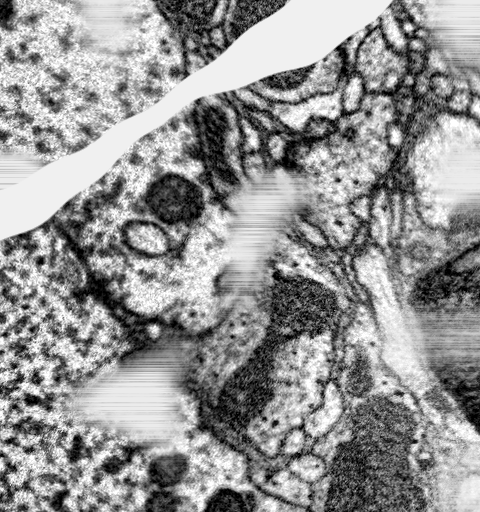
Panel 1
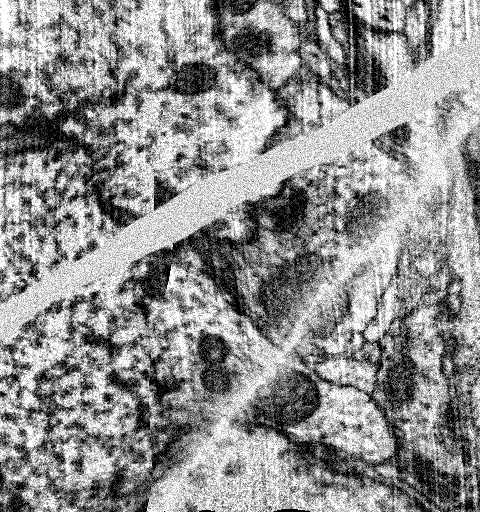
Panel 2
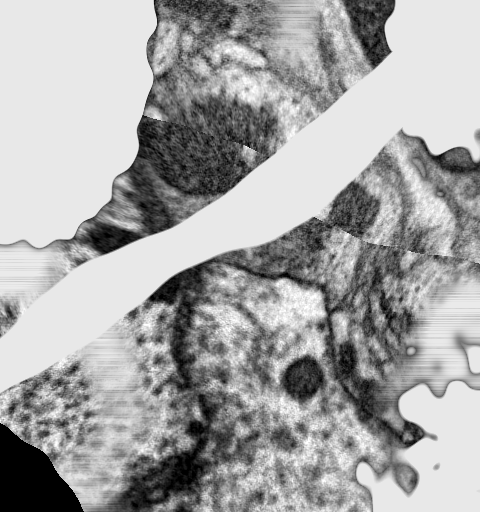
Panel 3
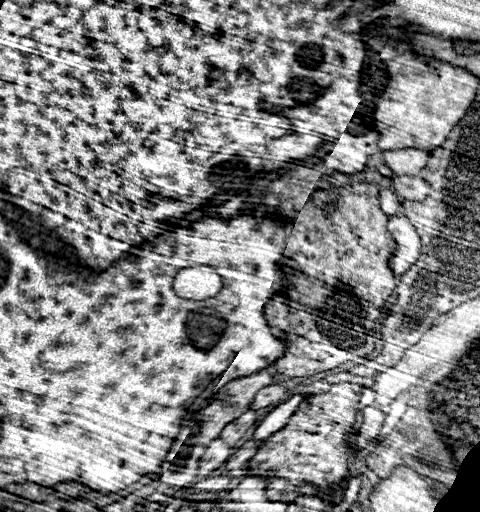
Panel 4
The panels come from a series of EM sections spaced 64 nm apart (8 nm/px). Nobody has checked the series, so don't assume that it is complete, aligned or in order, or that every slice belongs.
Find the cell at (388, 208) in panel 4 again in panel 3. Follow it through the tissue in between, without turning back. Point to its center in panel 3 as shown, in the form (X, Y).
(197, 63)

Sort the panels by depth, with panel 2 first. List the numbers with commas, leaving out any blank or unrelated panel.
2, 3, 1, 4

